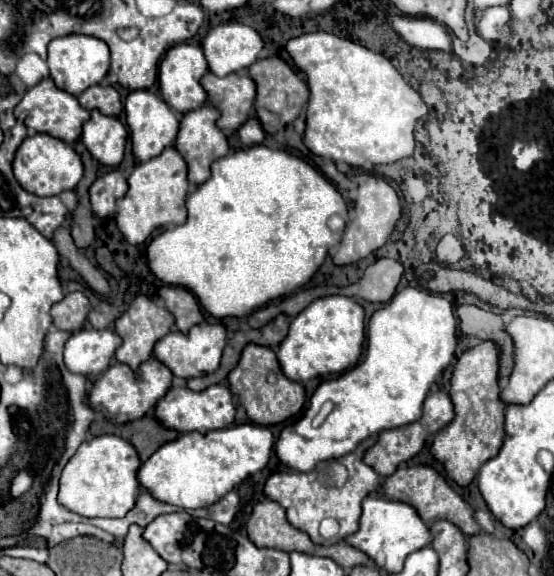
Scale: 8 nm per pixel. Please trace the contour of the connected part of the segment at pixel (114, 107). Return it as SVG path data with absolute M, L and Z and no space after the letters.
M91 86L77 96L79 104L87 110L99 110L105 116L119 116L123 110L119 92L111 86Z

